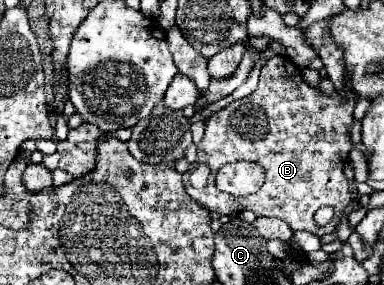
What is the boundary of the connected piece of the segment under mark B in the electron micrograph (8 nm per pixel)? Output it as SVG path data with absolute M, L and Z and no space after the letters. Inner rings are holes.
M273 56L261 68L259 88L241 100L227 104L223 110L205 118L205 136L197 146L197 162L211 168L209 184L203 190L195 190L189 184L189 170L183 174L187 194L209 212L239 214L251 210L257 216L283 218L291 230L307 230L315 236L335 232L343 210L351 202L349 182L345 178L345 164L351 152L351 124L357 94L351 88L343 88L345 96L335 88L333 94L321 92L321 88L309 86L301 72L287 56ZM249 160L265 168L265 184L251 196L231 196L219 192L215 176L227 162ZM321 206L335 210L333 220L319 228L313 214Z

